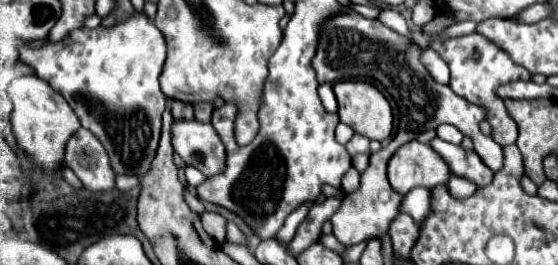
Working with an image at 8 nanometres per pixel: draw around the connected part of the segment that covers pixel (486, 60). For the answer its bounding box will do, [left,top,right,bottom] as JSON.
[433,33,531,147]

